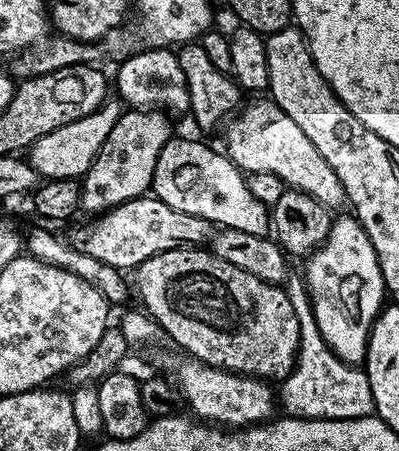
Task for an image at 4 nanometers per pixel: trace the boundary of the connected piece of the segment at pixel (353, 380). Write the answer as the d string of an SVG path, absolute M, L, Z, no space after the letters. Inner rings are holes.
M303 321L300 325L300 341L302 344L298 346L298 360L294 363L292 373L287 379L281 380L280 383L280 407L282 407L287 416L295 419L368 419L375 414L374 410L374 398L372 397L372 385L368 385L368 377L366 376L365 370L361 366L345 363L333 352L328 344L322 342L320 329L318 328L317 322L314 321Z

